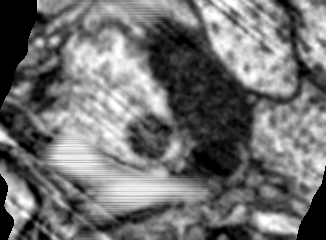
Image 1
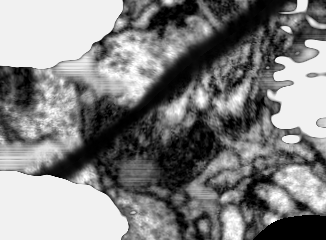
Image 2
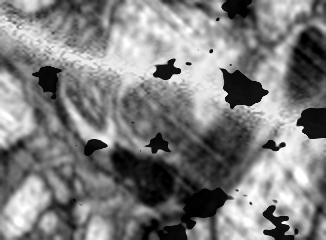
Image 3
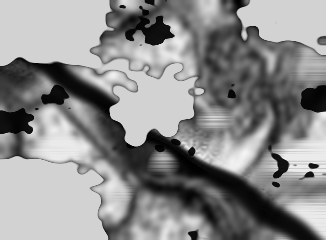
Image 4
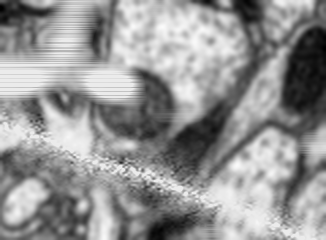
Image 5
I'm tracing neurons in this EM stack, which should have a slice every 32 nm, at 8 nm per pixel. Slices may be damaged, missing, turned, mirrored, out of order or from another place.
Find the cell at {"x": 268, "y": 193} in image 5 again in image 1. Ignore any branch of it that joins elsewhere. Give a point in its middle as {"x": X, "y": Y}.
{"x": 249, "y": 28}

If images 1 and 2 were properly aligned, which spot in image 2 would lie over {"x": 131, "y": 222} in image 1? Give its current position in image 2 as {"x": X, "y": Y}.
{"x": 261, "y": 92}

